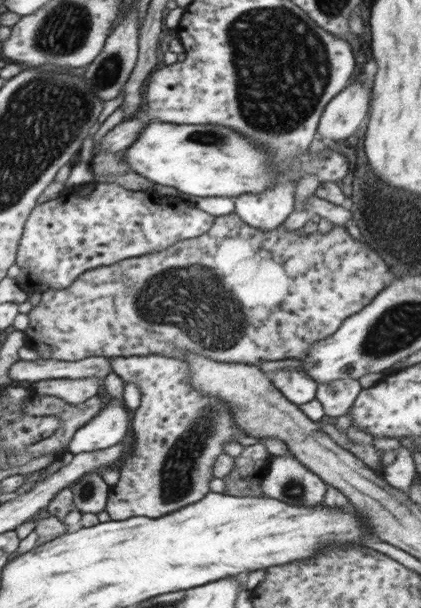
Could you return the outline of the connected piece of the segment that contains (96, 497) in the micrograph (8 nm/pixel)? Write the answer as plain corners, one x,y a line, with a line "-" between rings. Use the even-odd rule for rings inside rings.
90,472
77,482
74,482
70,489
73,493
75,509
81,513
93,512
99,514
105,510
107,496
110,494
110,486
105,484
103,477

